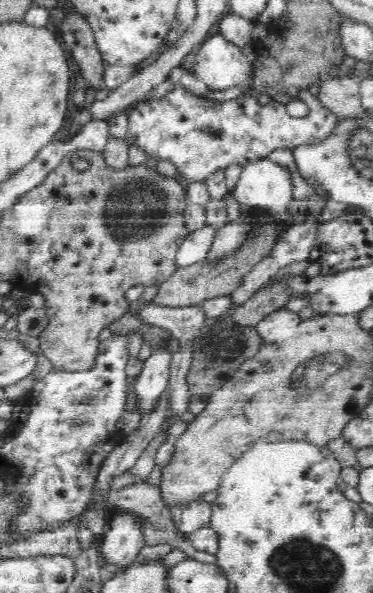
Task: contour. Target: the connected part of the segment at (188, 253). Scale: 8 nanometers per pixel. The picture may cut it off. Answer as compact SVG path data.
M205 226L197 232L187 233L175 258L175 270L184 269L206 259L215 238L215 229Z

